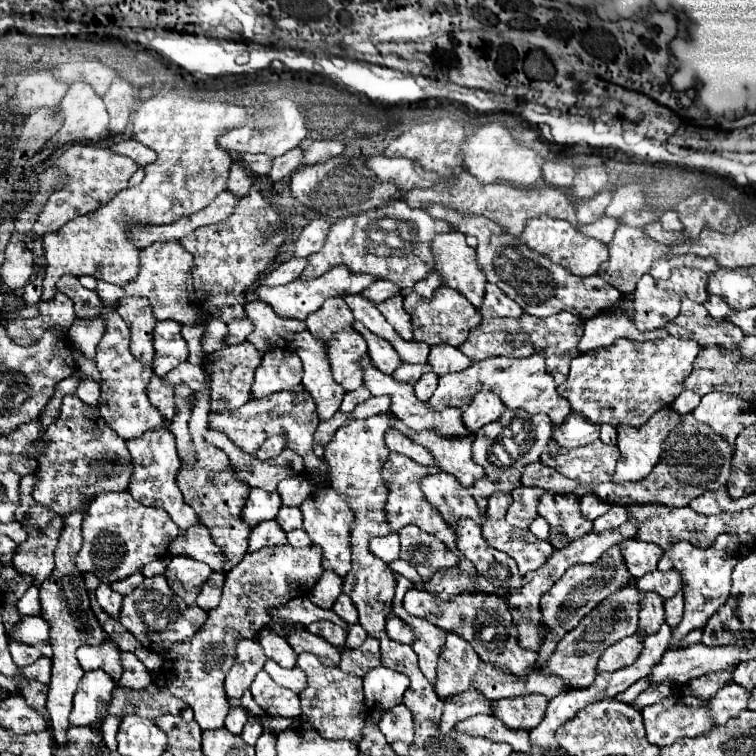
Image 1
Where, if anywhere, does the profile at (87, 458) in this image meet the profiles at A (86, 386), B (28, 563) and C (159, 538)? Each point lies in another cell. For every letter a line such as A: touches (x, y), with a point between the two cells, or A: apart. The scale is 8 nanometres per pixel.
A: touches (85, 403)
B: touches (40, 502)
C: touches (107, 490)

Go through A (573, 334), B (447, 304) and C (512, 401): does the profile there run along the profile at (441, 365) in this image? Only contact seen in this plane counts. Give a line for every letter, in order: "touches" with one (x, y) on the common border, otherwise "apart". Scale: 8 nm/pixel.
A: touches (465, 354)
B: touches (445, 343)
C: touches (457, 372)

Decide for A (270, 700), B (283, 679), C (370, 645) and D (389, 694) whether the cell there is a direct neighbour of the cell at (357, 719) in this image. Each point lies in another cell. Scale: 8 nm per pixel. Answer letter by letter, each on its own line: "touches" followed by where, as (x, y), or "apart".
A: touches (300, 705)
B: touches (304, 677)
C: touches (350, 672)
D: touches (364, 696)

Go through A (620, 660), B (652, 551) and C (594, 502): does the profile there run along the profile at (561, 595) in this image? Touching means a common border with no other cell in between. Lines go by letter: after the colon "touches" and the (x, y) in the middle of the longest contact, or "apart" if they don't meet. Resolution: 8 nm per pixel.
A: apart
B: touches (625, 562)
C: apart

